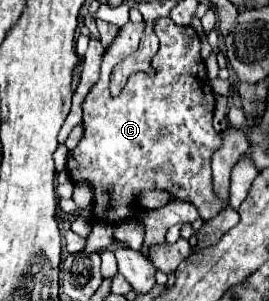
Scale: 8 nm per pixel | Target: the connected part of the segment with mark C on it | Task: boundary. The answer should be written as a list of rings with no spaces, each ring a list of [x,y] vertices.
[[[170,17],[156,21],[156,35],[160,39],[160,49],[152,57],[152,67],[156,69],[156,77],[146,75],[144,71],[132,73],[128,77],[126,87],[118,97],[110,97],[108,93],[108,81],[110,71],[116,63],[124,61],[128,55],[138,51],[142,25],[126,23],[120,27],[116,39],[112,41],[110,49],[102,55],[102,75],[98,83],[90,89],[86,95],[86,101],[82,105],[84,109],[84,137],[78,143],[74,151],[68,153],[66,169],[72,175],[74,181],[88,181],[94,187],[94,215],[98,221],[108,221],[112,225],[122,223],[126,219],[136,217],[136,205],[128,203],[132,201],[140,191],[144,189],[166,189],[176,199],[190,201],[198,207],[200,217],[204,221],[216,217],[224,205],[216,199],[212,191],[212,155],[216,153],[216,147],[220,147],[222,139],[212,127],[212,111],[214,111],[214,93],[210,89],[210,81],[202,73],[202,57],[200,57],[200,35],[194,31],[188,31],[188,27],[176,25]]]

